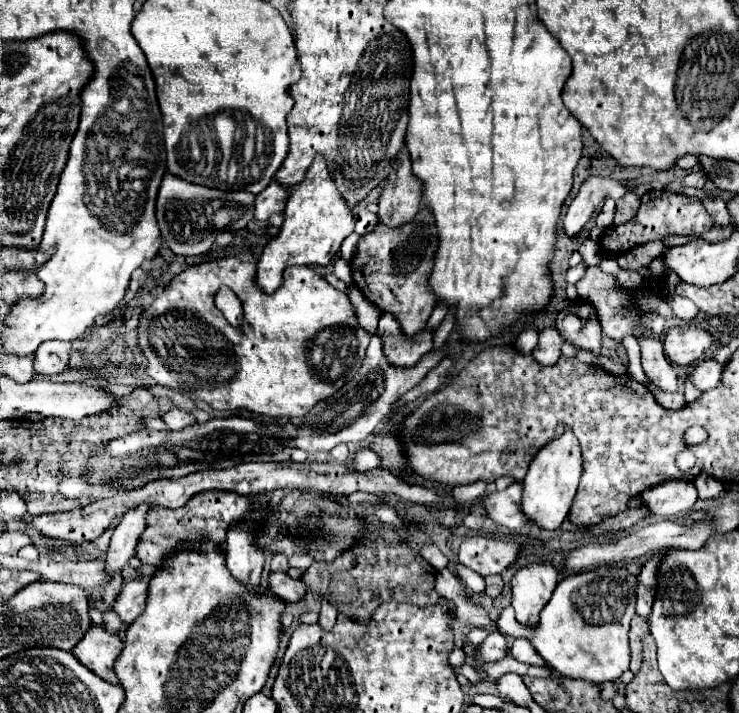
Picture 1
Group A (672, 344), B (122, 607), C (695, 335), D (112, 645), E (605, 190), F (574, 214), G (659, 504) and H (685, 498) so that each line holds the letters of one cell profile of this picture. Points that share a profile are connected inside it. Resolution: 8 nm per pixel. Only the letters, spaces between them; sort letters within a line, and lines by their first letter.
A C
B
D
E F
G H

